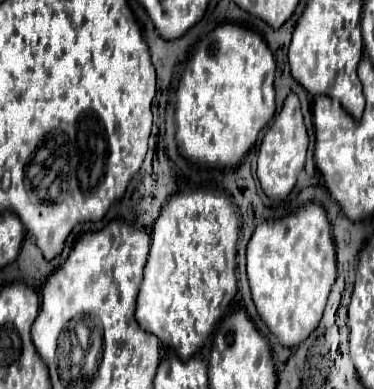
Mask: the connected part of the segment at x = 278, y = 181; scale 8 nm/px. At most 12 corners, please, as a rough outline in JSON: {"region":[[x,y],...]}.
{"region":[[294,92],[266,130],[258,178],[288,196],[304,168],[306,134]]}

